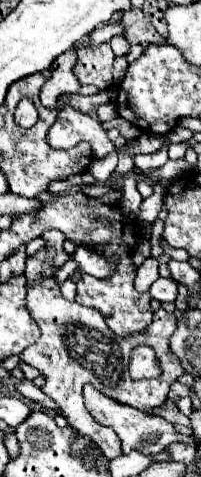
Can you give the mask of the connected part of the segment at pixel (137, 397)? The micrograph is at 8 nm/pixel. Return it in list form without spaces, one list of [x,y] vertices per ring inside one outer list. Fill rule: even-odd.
[[[56,271],[50,277],[44,277],[42,281],[26,283],[26,291],[28,291],[26,307],[32,313],[32,319],[38,323],[42,335],[34,345],[30,345],[28,349],[24,349],[20,353],[20,359],[40,371],[40,375],[46,379],[46,383],[42,385],[42,391],[48,393],[48,397],[52,397],[56,401],[56,405],[62,409],[68,423],[76,431],[90,435],[96,441],[96,445],[102,449],[102,453],[110,461],[110,459],[122,455],[120,439],[116,439],[116,435],[112,435],[108,427],[92,421],[90,413],[84,409],[82,385],[90,383],[106,397],[122,401],[124,405],[136,407],[146,413],[154,407],[160,407],[166,401],[170,385],[184,373],[182,365],[176,361],[176,357],[172,355],[170,345],[168,345],[170,335],[176,331],[176,315],[168,313],[164,309],[158,309],[158,311],[154,311],[152,323],[144,331],[134,333],[130,337],[116,337],[108,329],[108,325],[104,323],[100,313],[96,313],[94,309],[88,309],[84,305],[66,301],[60,293],[60,285],[56,283],[54,275],[56,275]],[[136,345],[150,345],[156,351],[156,357],[162,367],[162,375],[158,379],[130,381],[128,357]]]

